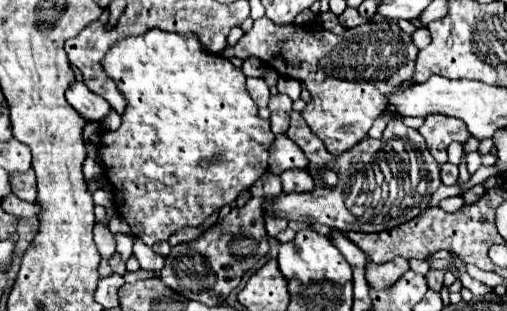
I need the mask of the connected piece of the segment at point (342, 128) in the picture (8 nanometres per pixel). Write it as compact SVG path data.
M266 16L254 20L252 30L246 32L234 48L222 52L226 58L258 56L264 64L274 66L282 76L304 80L312 100L302 110L302 118L334 156L368 136L374 118L386 108L384 94L412 78L416 54L418 48L396 22L360 24L348 28L342 36L336 36L332 32L314 34L306 26L296 24L282 28Z

